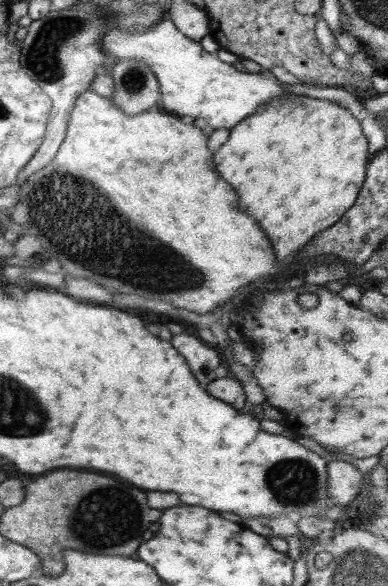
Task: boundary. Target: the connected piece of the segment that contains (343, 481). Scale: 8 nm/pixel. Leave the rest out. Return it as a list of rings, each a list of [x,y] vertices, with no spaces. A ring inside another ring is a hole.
[[[327,461],[327,491],[332,502],[344,507],[365,484],[365,475],[346,461]]]

